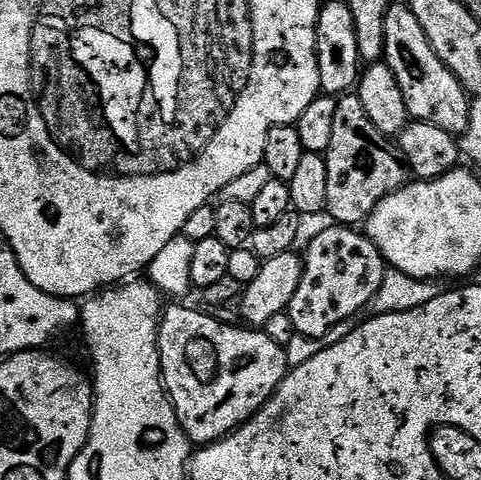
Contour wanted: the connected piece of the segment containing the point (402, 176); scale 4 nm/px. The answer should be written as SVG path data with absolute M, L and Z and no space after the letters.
M356 93L337 98L331 144L325 149L327 164L327 204L325 214L334 223L357 228L375 212L381 200L406 185L407 167L391 145L390 139L371 124Z

